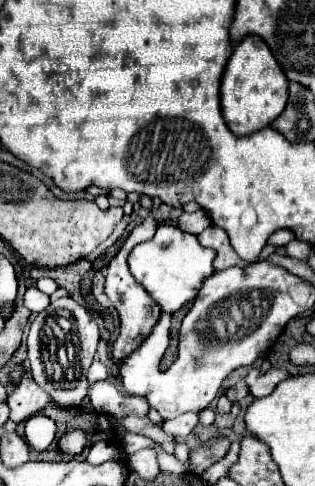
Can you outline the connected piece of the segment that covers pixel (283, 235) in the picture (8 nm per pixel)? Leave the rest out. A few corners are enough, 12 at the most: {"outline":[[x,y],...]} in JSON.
{"outline":[[280,229],[270,235],[268,243],[284,247],[296,239],[292,231]]}

